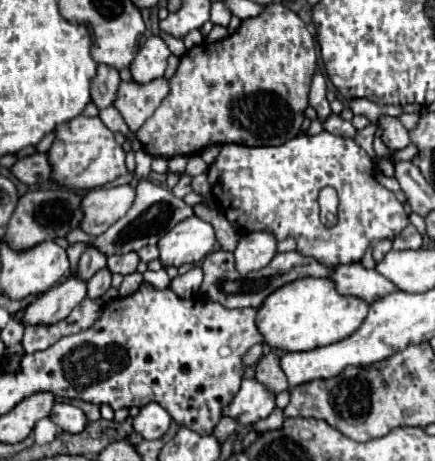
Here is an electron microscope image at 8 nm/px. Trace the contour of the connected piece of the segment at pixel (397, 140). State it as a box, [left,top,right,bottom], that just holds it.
[376,116,410,150]

